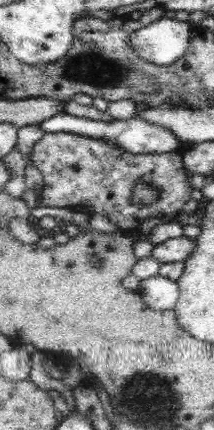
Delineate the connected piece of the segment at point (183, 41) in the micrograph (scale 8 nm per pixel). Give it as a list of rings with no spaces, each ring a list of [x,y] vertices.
[[[163,16],[151,24],[140,26],[129,41],[141,58],[165,66],[183,56],[191,40],[192,29],[188,21]]]

